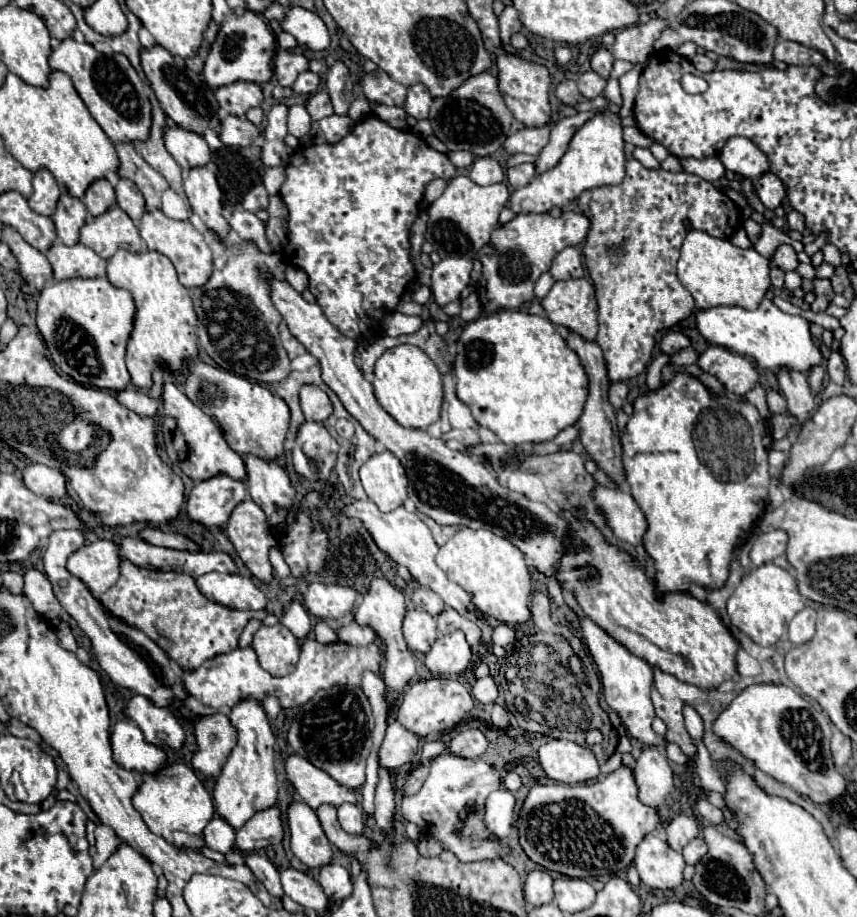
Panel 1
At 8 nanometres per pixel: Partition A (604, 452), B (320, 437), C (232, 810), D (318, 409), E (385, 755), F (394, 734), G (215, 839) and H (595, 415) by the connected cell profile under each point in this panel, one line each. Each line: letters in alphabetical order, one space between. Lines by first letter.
A H
B
C
D
E F
G

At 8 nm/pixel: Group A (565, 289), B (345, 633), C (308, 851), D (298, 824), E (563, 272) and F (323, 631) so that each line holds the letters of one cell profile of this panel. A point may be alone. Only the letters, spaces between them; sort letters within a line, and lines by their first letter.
A
B
C D
E
F

